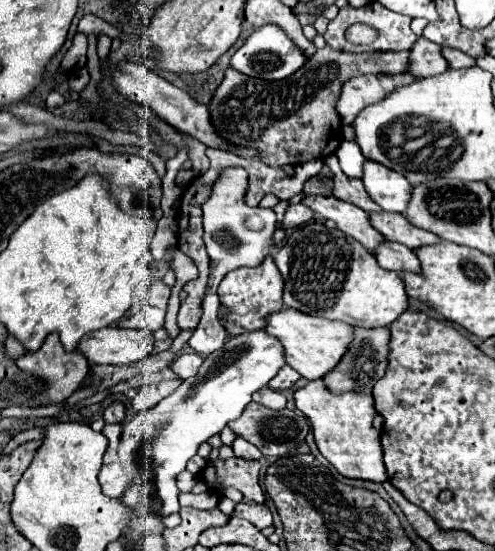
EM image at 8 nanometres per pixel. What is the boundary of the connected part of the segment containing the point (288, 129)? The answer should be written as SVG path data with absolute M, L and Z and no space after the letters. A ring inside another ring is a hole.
M326 46L308 58L298 72L278 82L250 78L234 68L226 68L224 80L208 104L210 122L214 122L214 130L218 130L232 146L252 146L254 150L262 150L260 160L272 168L326 158L334 154L344 140L342 120L334 110L342 84L362 74L400 74L406 66L406 52L348 54Z

